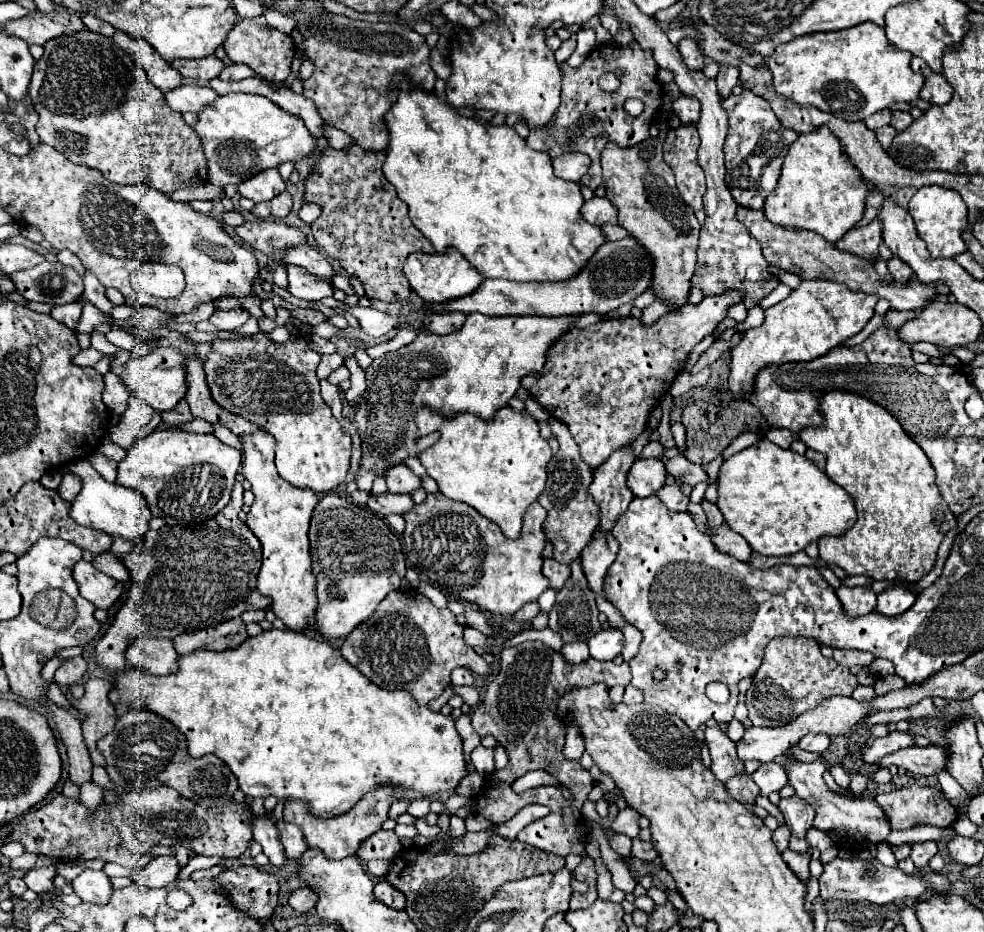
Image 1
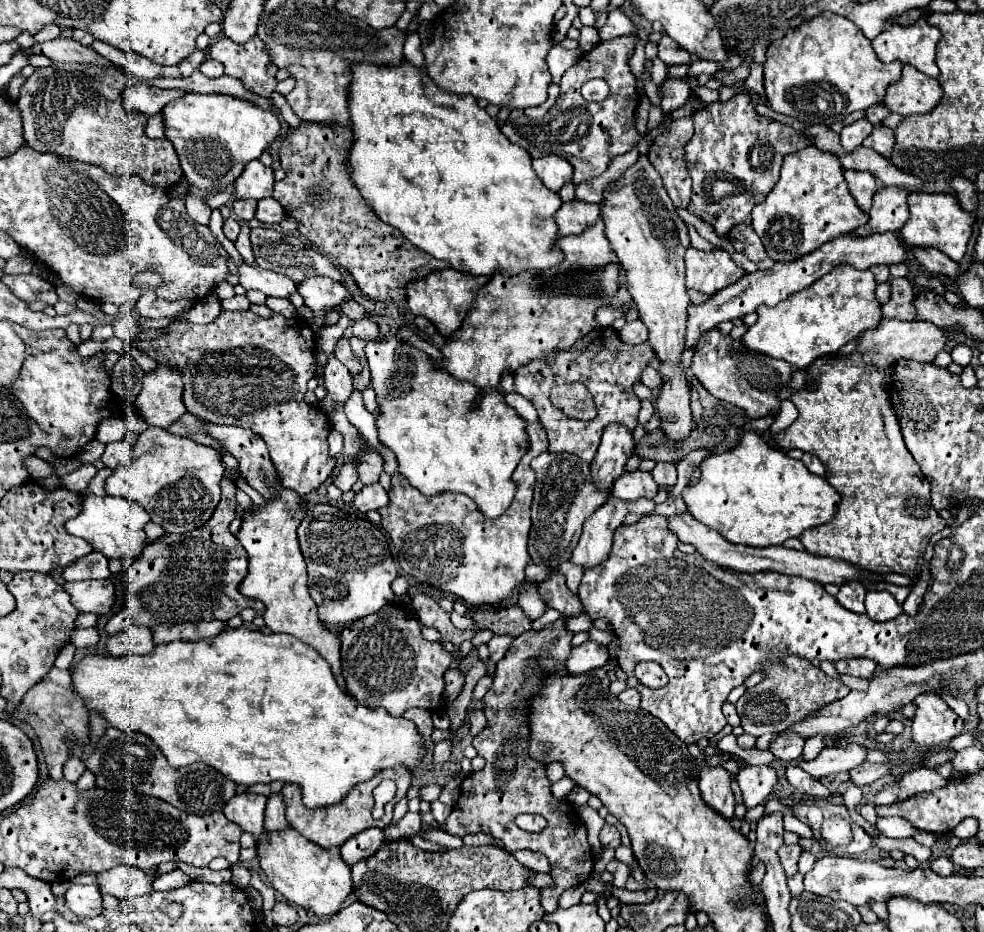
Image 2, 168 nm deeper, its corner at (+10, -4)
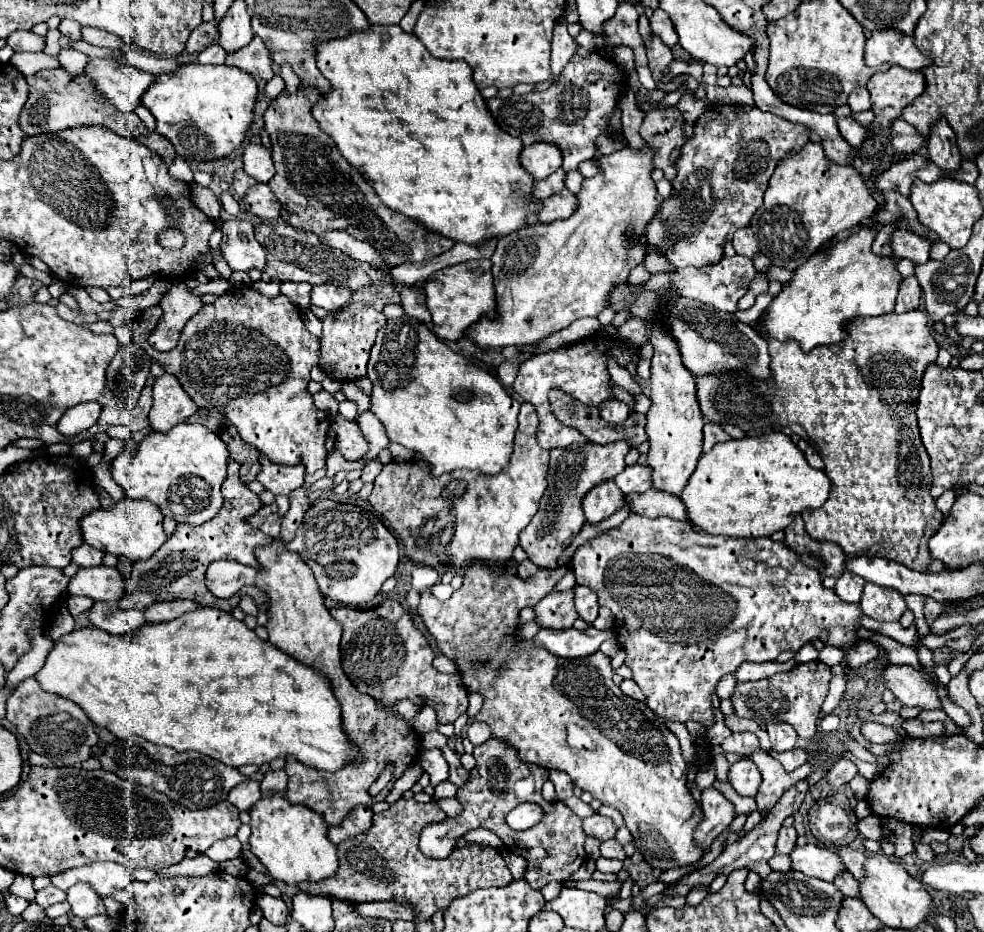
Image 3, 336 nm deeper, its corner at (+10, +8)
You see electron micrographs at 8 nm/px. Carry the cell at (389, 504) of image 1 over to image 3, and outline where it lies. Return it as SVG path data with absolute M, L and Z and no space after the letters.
M378 458L370 460L370 462L364 466L364 470L362 470L362 482L364 482L364 484L372 484L372 482L376 480L376 476L378 476L380 470L382 470L380 460L378 460Z

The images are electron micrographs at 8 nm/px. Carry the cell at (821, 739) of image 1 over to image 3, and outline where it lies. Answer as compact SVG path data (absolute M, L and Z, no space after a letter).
M774 722L774 724L768 724L766 726L766 732L770 736L770 742L772 742L772 750L776 752L786 752L790 748L796 746L796 740L798 740L798 734L796 730L786 724L786 722Z

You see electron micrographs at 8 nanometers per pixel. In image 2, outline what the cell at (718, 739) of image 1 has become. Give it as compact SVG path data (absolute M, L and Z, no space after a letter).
M708 764L702 766L702 770L700 770L700 796L702 796L702 800L704 800L706 806L710 806L712 810L716 810L726 820L734 818L734 806L736 806L736 802L734 802L732 790L730 790L730 774L722 766L716 766L716 768L712 768Z

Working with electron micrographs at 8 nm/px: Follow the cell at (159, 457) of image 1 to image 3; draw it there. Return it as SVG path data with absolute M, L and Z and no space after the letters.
M178 424L170 432L148 432L138 442L138 452L134 456L128 456L122 452L112 462L112 478L114 482L126 492L128 498L148 498L152 500L164 516L172 516L178 524L190 524L200 526L216 516L216 512L222 508L222 494L220 486L226 478L226 460L228 460L228 448L226 444L206 426L202 424Z

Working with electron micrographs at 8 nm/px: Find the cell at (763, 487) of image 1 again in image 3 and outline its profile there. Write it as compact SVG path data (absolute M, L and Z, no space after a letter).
M770 432L728 440L702 454L680 498L690 522L708 534L762 538L784 530L804 510L820 508L828 500L830 488L826 472L814 470L790 436Z

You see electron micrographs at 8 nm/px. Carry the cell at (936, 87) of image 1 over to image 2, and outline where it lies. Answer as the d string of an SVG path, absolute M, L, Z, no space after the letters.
M908 64L902 68L902 78L892 82L886 88L886 96L882 104L900 116L926 114L930 112L942 98L942 88L938 80L924 76L916 68Z

